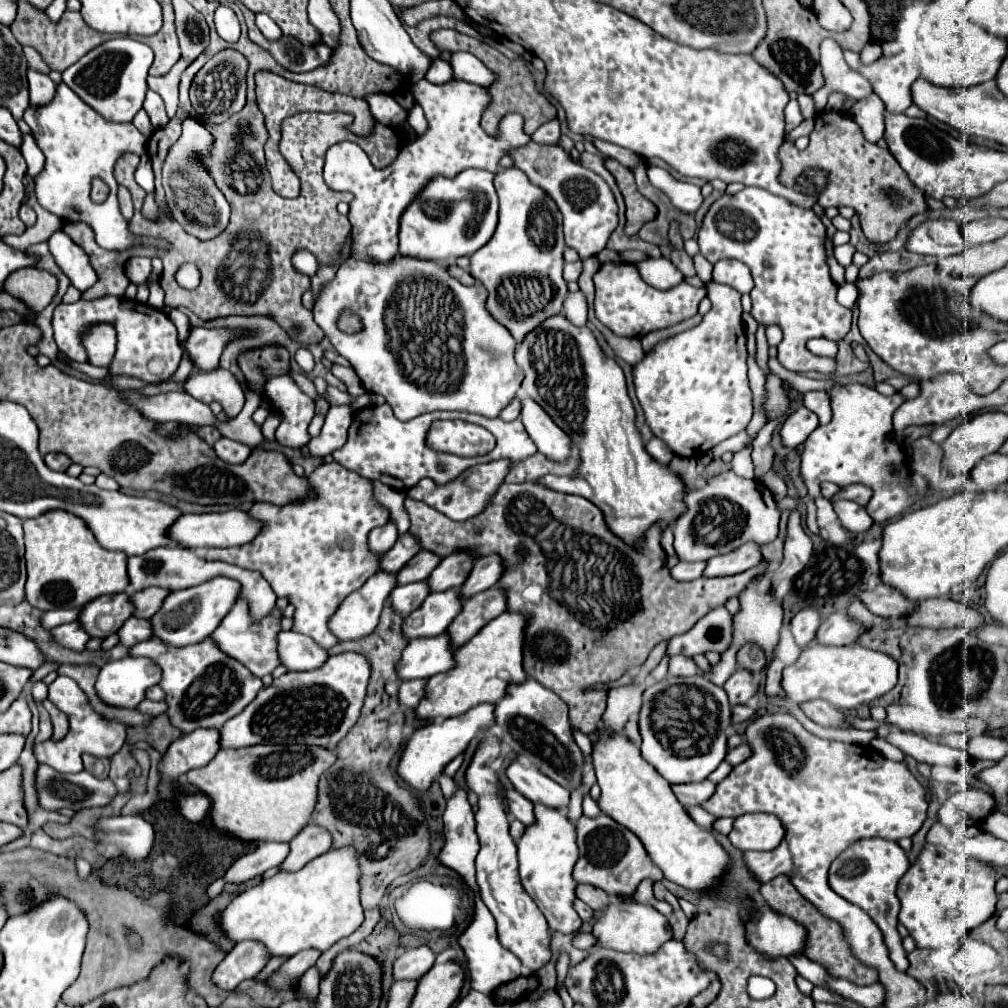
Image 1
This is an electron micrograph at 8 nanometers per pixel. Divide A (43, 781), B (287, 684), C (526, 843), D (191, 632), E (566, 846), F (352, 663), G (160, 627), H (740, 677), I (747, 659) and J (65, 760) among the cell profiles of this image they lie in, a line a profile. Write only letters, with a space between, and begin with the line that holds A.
A
B F
C E
D G
H
I
J

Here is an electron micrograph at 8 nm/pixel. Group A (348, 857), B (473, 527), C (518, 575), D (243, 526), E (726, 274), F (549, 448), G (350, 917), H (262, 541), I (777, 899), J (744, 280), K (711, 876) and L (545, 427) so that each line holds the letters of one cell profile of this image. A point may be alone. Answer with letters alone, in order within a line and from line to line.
A G
B C
D
E J
F L
H
I
K

